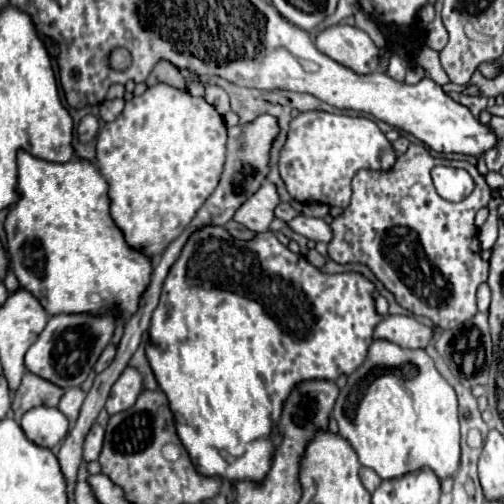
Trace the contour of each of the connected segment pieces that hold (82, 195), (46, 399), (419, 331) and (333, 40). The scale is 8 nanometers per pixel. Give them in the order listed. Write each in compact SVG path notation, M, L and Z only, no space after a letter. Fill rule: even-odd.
M27 152L17 154L19 202L9 210L5 220L7 250L13 262L13 272L19 284L31 292L49 316L57 314L87 314L87 316L115 316L125 320L139 308L139 292L151 284L153 262L139 250L125 242L123 232L117 228L109 214L107 182L99 170L85 160L71 160L67 164L55 164L39 160Z
M27 372L23 376L23 382L21 382L19 390L13 396L15 420L19 422L21 416L35 406L57 406L63 392L65 392L63 388L51 384L49 380L43 380L41 376L35 376L35 374Z
M385 316L375 332L375 340L389 340L403 348L425 348L433 336L433 330L413 316Z
M337 24L317 34L315 46L335 62L359 74L371 74L379 68L379 48L359 28Z

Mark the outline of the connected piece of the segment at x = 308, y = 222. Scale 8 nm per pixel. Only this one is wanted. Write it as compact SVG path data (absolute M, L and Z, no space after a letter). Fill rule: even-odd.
M295 216L291 222L287 222L291 230L299 232L301 236L315 240L315 242L331 242L331 226L321 220L321 218L305 218L305 216Z

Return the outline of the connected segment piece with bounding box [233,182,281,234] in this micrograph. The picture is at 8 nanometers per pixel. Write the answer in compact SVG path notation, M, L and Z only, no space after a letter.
M267 182L263 184L233 216L233 220L241 222L245 228L253 230L253 232L267 232L269 224L275 218L275 208L279 206L281 198L277 192L277 186Z

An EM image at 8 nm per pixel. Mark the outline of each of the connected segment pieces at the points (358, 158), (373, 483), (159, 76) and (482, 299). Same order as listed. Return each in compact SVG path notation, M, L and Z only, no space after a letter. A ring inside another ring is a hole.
M301 112L291 122L291 132L281 150L279 172L289 194L303 204L319 202L347 208L351 200L351 180L357 170L387 172L395 164L395 150L379 126L363 116L329 112Z
M365 466L359 470L359 478L361 478L363 486L365 486L369 492L373 492L373 490L381 484L381 478L379 478L371 468L365 468Z
M159 60L155 64L155 68L151 70L149 78L147 78L147 86L153 86L157 82L165 82L165 84L171 84L175 88L185 88L185 78L181 76L179 68L175 68L171 62L167 60Z
M481 284L477 290L477 306L481 312L487 312L489 304L491 304L491 290L487 284Z

